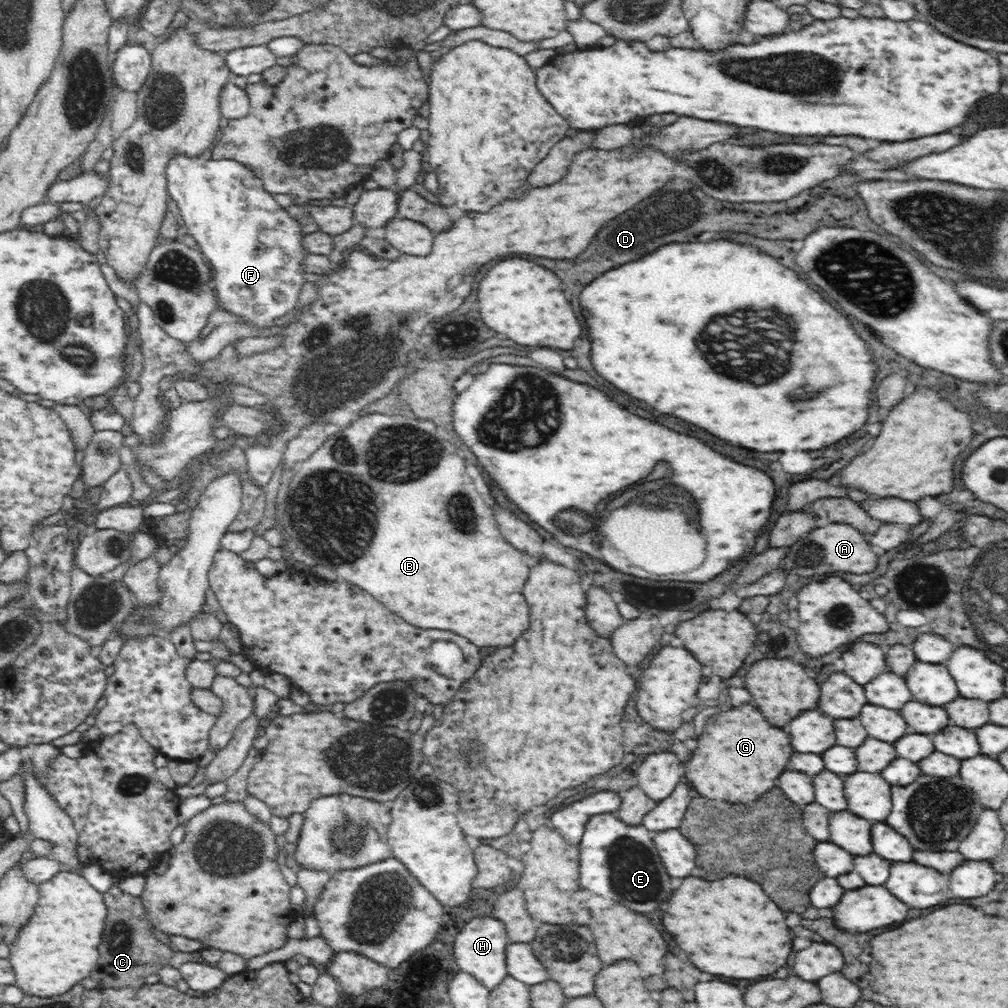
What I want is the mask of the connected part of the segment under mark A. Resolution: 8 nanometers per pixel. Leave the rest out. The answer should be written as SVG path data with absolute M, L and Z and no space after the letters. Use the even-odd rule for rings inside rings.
M832 522L824 527L816 527L805 534L804 542L816 544L824 552L822 562L814 568L816 574L830 574L830 572L866 574L866 572L876 570L878 566L879 556L872 552L870 543L865 539L865 535L844 522Z

